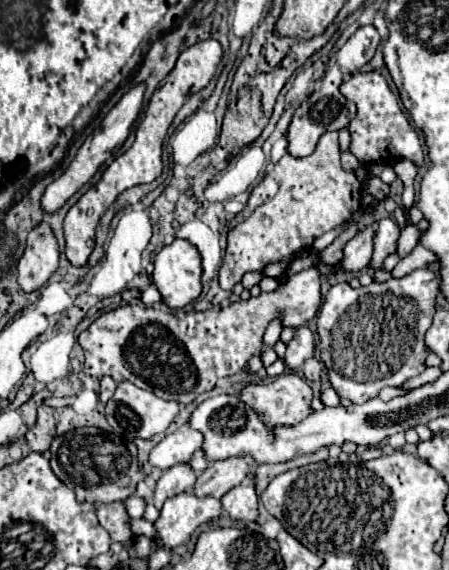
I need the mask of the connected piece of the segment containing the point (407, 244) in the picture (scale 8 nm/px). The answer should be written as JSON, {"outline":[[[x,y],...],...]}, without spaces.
{"outline":[[[408,224],[408,226],[402,230],[402,234],[400,234],[400,240],[398,240],[398,250],[396,250],[396,254],[398,254],[400,258],[404,258],[406,254],[410,254],[410,252],[412,252],[412,248],[416,246],[418,238],[420,238],[420,232],[416,230],[416,226]]]}

